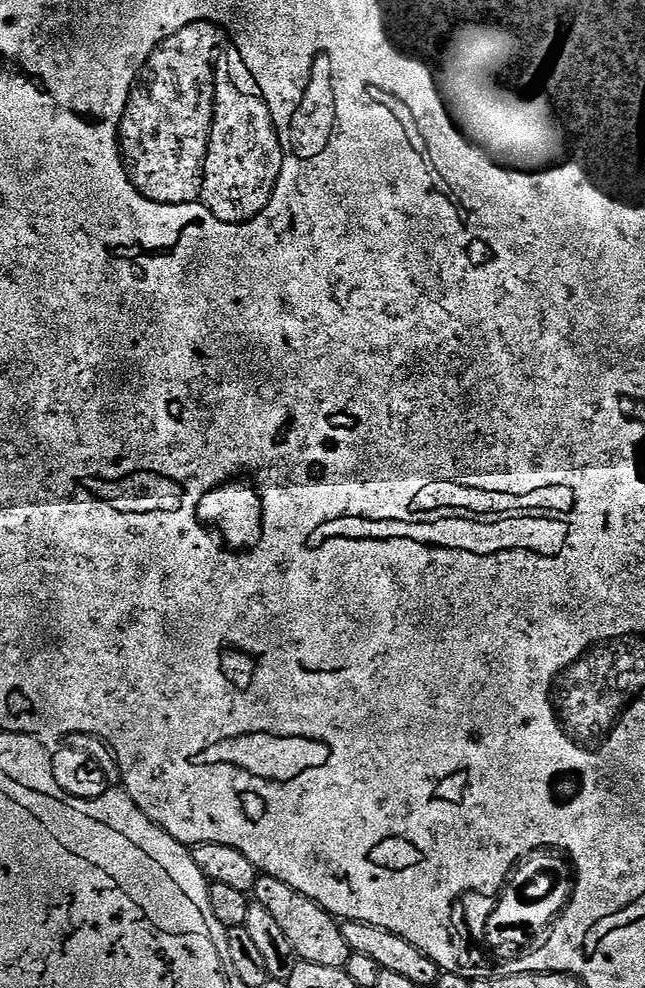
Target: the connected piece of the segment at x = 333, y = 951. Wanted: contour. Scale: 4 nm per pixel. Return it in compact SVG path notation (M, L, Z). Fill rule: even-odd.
M257 875L254 889L255 903L266 906L271 916L278 921L278 927L284 931L290 946L294 946L297 957L305 964L344 968L350 955L348 943L340 929L341 921L329 914L316 900L306 898L294 886L286 886L286 882L278 882L278 878Z

